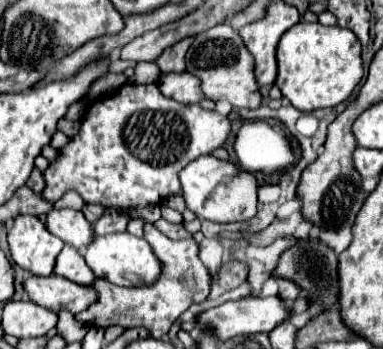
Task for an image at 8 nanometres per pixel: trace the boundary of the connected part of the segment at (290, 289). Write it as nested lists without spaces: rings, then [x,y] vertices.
[[[275,276],[275,280],[279,284],[279,296],[285,298],[285,302],[289,302],[289,304],[295,302],[295,298],[301,292],[301,288],[293,280],[285,280],[285,278],[277,278],[277,276]]]

